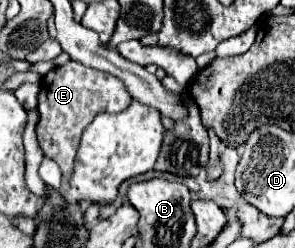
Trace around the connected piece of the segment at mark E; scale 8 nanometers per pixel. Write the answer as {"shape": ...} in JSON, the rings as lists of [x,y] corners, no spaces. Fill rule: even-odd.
{"shape":[[[69,60],[67,64],[57,66],[47,76],[43,76],[37,104],[37,140],[43,154],[59,164],[65,182],[69,182],[69,176],[73,174],[81,132],[93,122],[93,116],[101,112],[121,112],[131,104],[131,100],[133,98],[129,96],[129,90],[125,84],[121,84],[121,80],[117,80],[117,76],[87,68],[75,60]]]}

